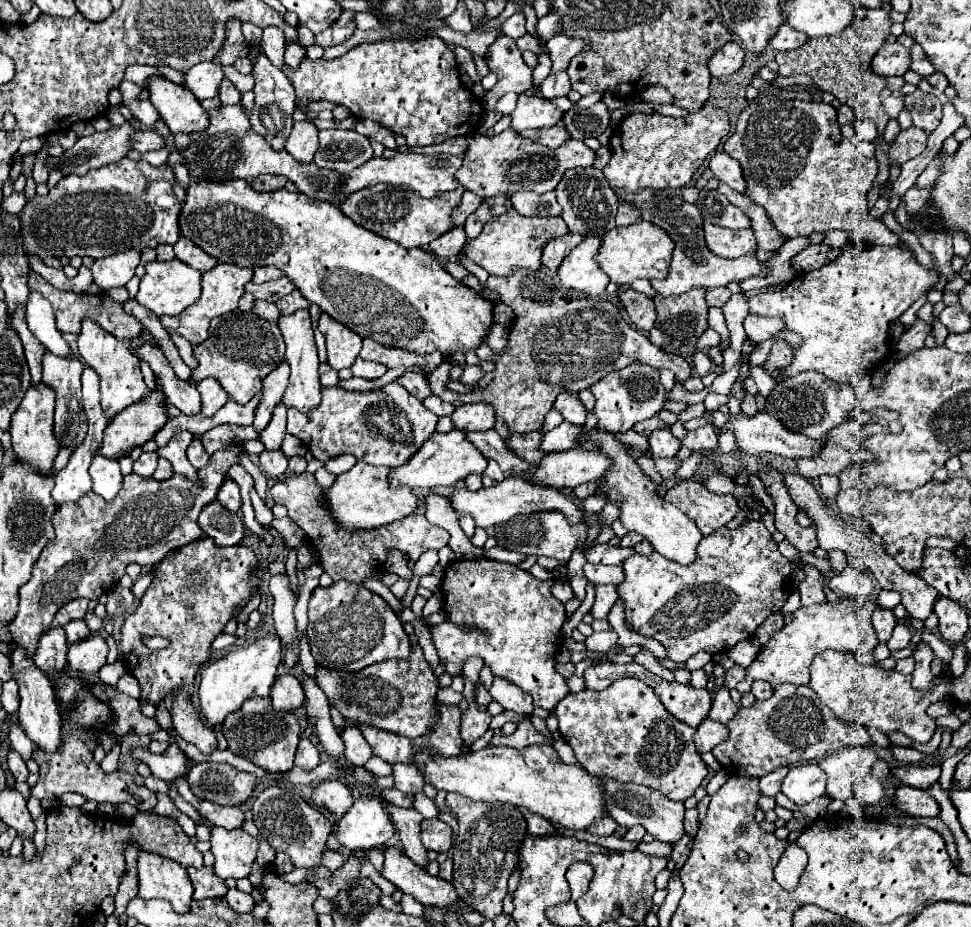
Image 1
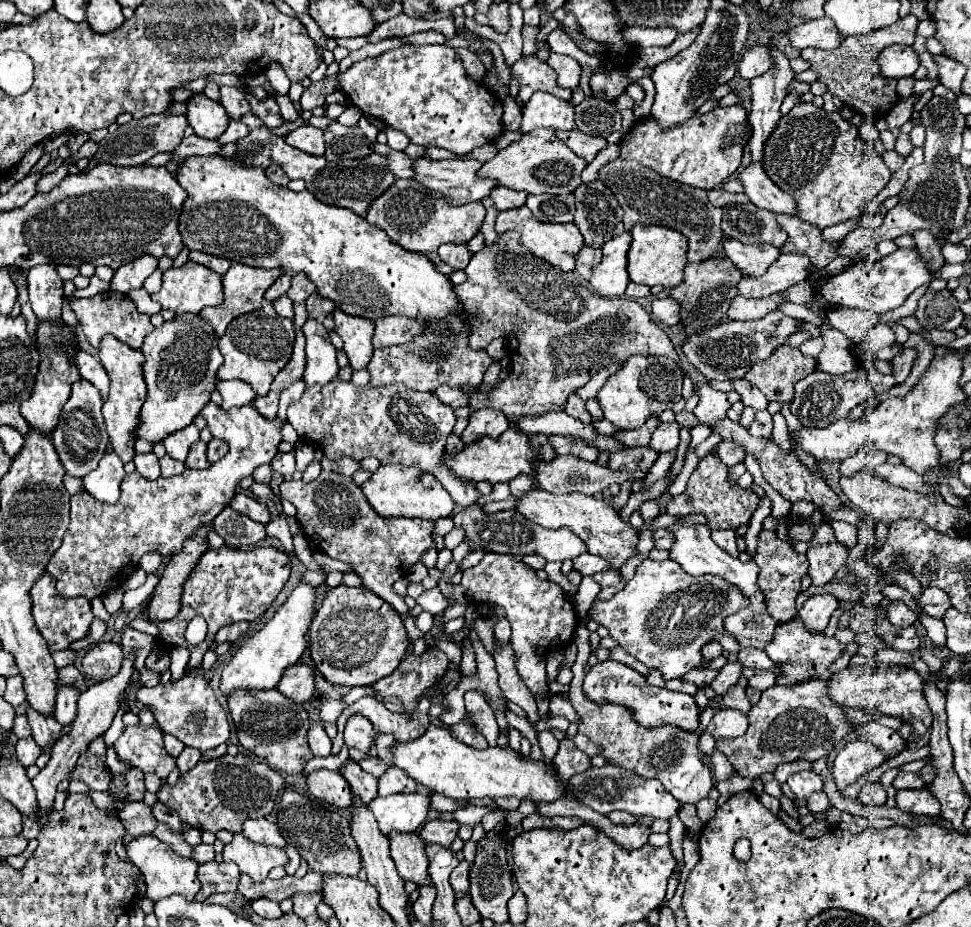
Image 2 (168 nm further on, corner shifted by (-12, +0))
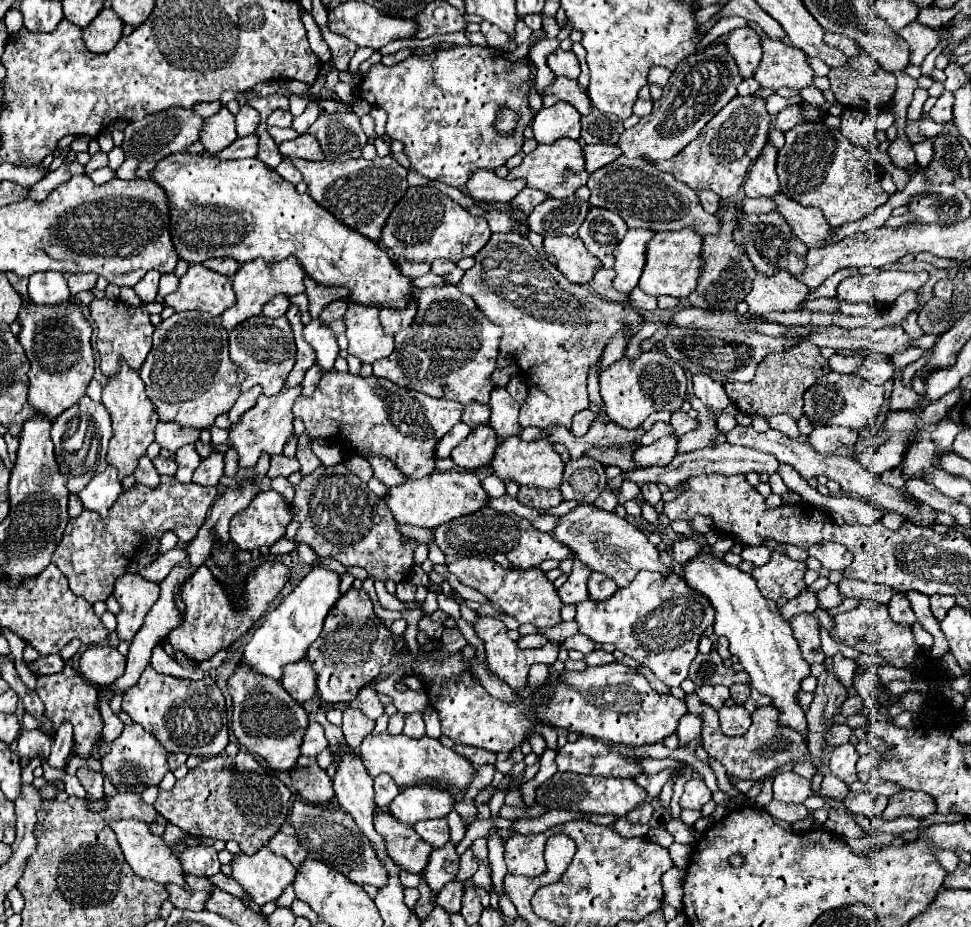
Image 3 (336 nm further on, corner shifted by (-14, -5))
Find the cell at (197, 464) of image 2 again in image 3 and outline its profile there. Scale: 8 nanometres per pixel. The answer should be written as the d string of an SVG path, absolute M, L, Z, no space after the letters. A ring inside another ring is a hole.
M194 444L182 446L182 448L174 454L174 460L176 460L176 464L178 464L178 472L174 474L174 478L180 480L180 482L190 482L194 470L196 470L198 464L200 464L200 456L198 456Z

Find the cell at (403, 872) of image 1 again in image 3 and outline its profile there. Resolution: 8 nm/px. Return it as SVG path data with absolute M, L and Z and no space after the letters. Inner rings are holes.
M376 808L374 828L380 836L384 836L386 852L388 856L404 870L410 870L414 874L422 872L428 864L428 856L432 852L432 846L426 844L412 826L398 824L390 812Z

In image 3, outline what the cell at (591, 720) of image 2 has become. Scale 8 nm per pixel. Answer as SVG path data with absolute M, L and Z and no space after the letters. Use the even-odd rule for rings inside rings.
M692 778L684 784L684 794L680 796L680 808L700 810L708 800L712 798L712 792L706 788L702 778Z

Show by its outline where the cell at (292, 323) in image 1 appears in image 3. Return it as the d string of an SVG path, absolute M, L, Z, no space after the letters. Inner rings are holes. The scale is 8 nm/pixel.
M314 318L314 320L310 320L310 324L304 326L304 340L316 350L318 366L322 366L324 370L332 370L334 360L340 352L334 332L330 332L330 328L326 328L326 324L322 324L322 320Z

